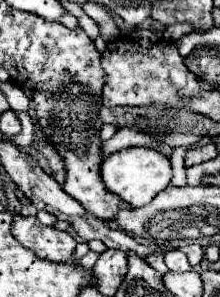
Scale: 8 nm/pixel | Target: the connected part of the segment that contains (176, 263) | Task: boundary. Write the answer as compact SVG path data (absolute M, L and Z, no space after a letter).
M170 251L164 255L164 261L170 271L190 271L190 263L182 251Z

